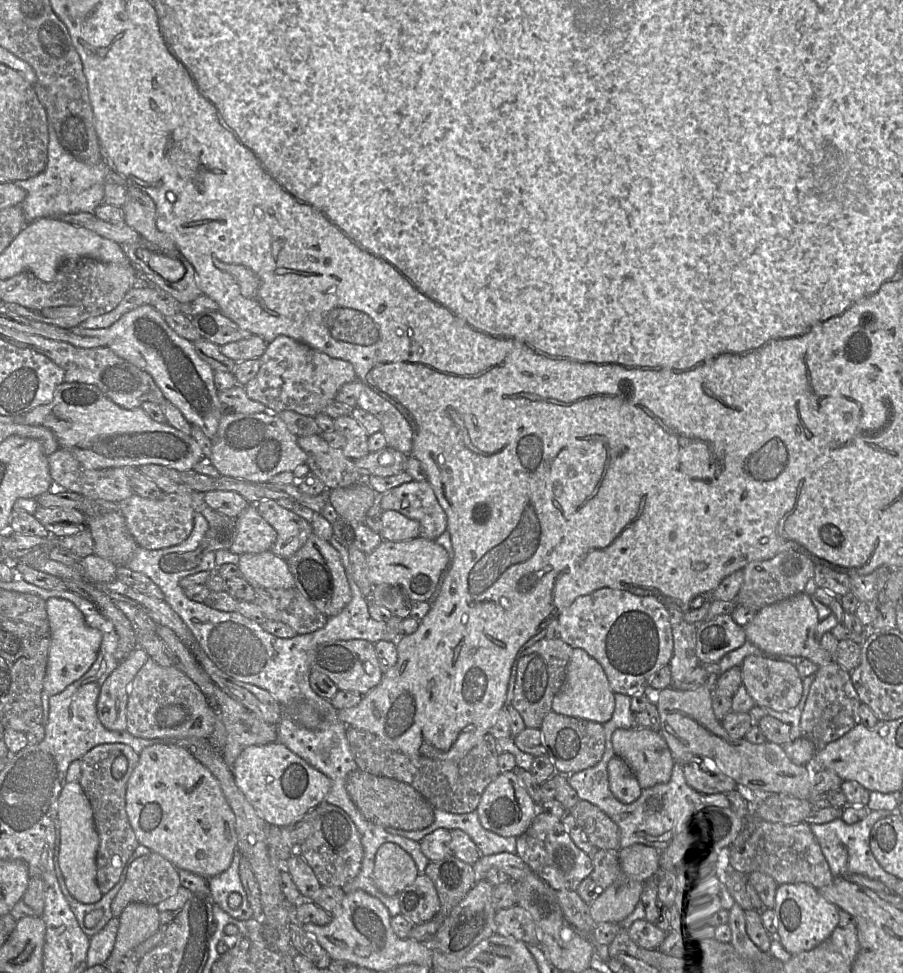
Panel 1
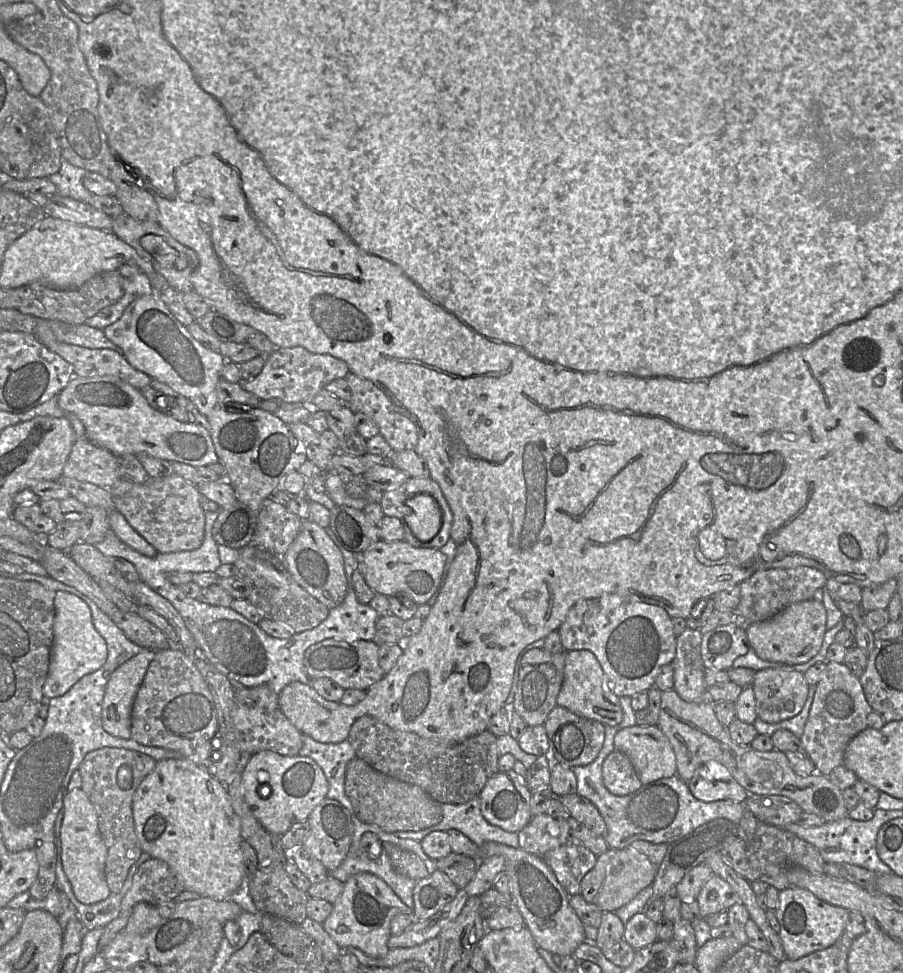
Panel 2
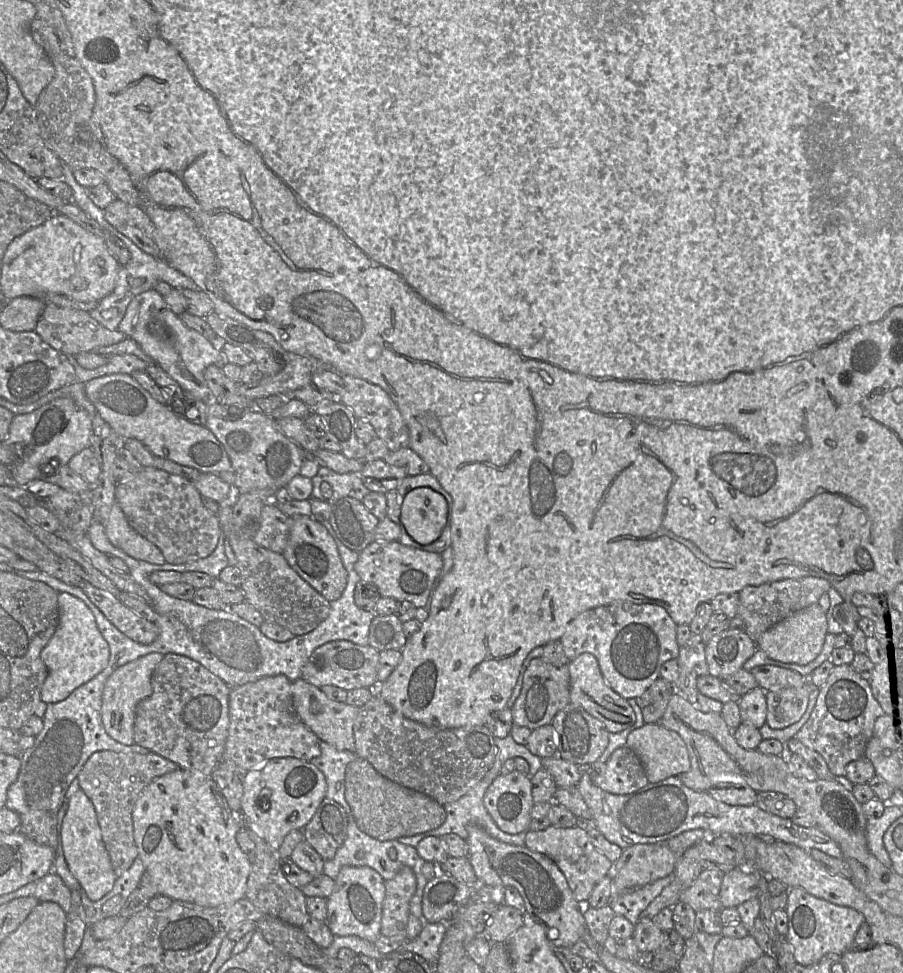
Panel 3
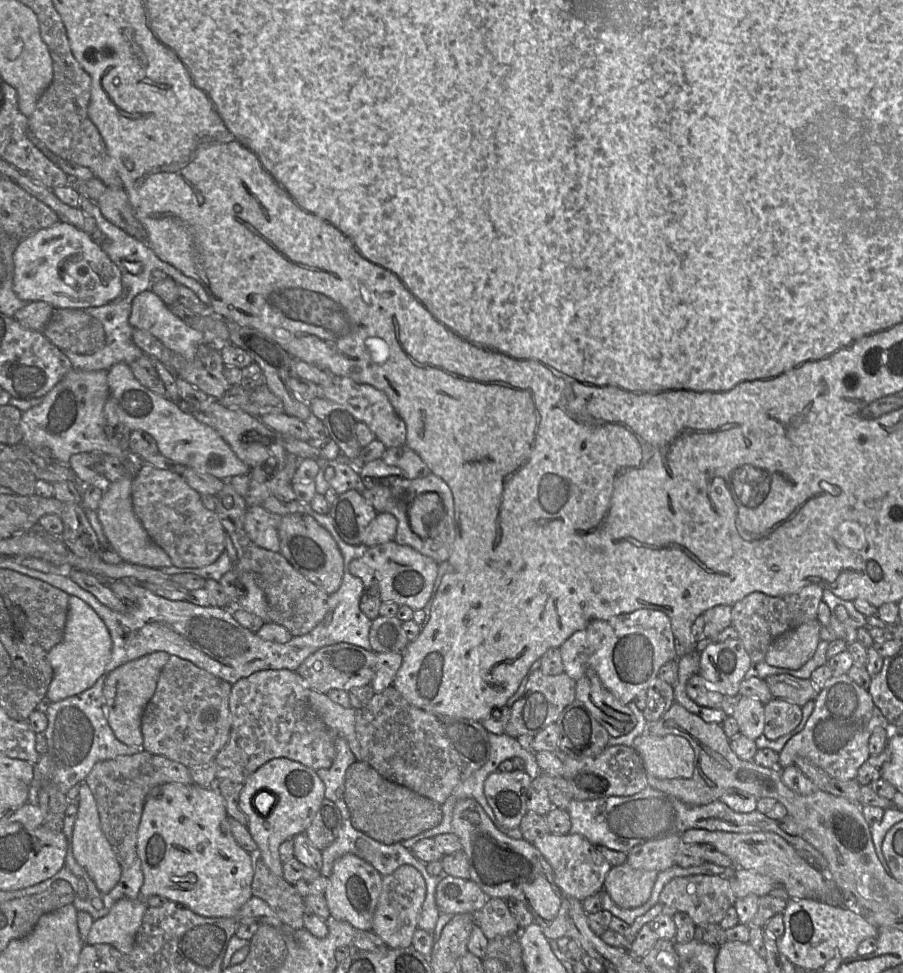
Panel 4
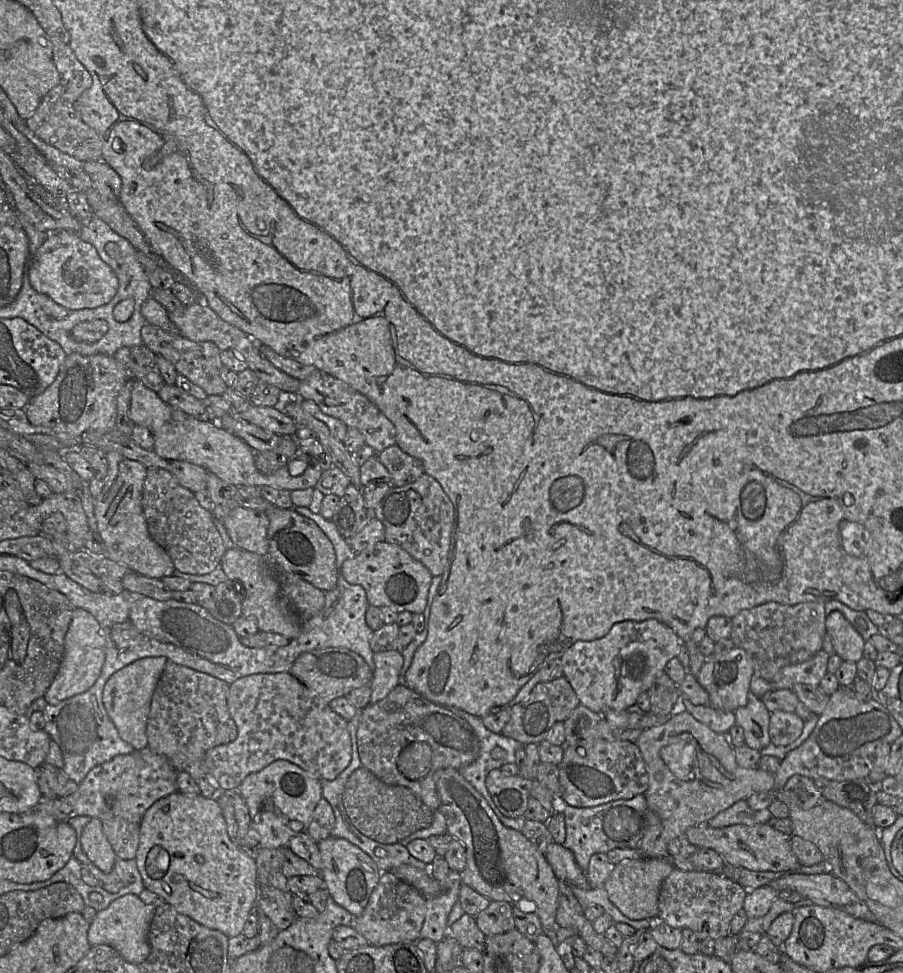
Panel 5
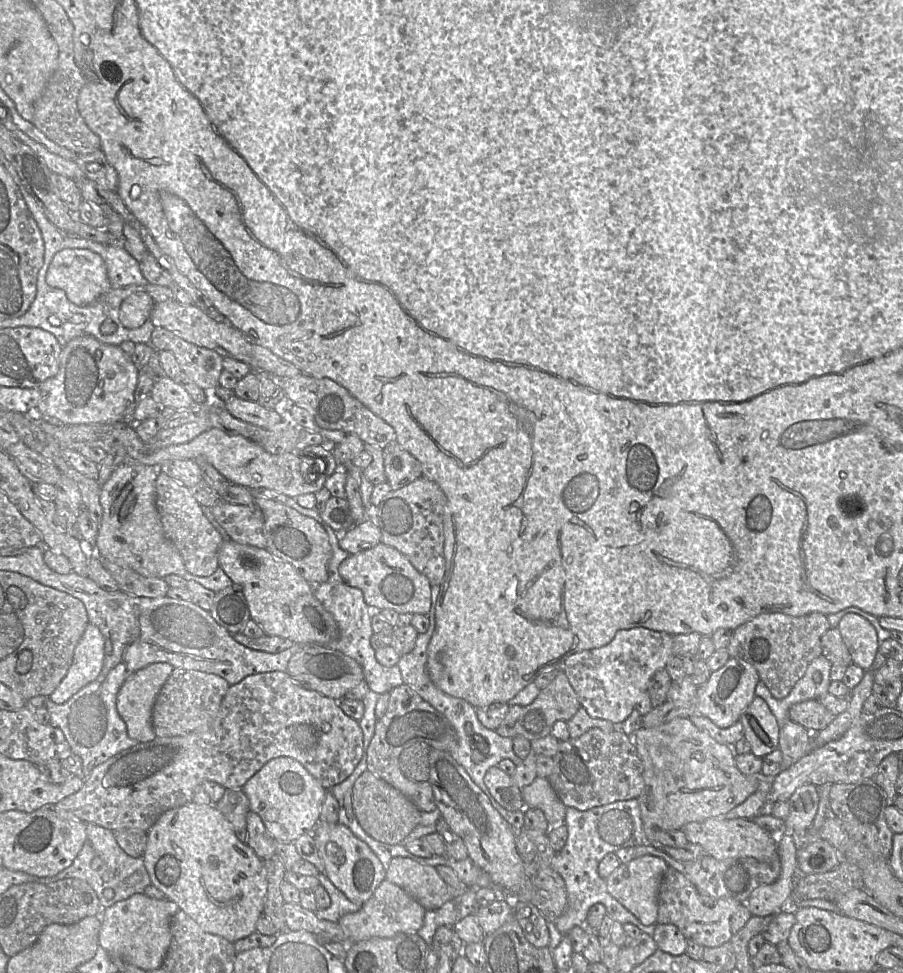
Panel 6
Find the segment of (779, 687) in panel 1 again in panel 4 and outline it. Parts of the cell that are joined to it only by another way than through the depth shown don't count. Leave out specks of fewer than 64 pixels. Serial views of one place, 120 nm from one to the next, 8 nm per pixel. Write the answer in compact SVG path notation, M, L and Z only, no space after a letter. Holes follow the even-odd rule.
M773 698L765 705L764 734L776 740L793 731L802 720L802 708L784 699Z

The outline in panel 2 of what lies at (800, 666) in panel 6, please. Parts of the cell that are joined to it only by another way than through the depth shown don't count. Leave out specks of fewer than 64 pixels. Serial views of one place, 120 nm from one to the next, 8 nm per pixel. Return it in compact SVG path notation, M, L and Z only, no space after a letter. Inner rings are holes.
M813 567L771 568L758 570L740 583L740 603L736 611L753 622L767 620L790 604L813 598L814 592L825 586L827 578Z

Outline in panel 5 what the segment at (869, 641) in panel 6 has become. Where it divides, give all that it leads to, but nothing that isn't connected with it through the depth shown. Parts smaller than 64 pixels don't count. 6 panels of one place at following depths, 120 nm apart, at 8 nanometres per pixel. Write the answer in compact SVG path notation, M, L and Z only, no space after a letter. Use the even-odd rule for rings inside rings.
M833 610L826 615L825 626L835 653L844 661L857 663L863 657L865 640L840 611Z

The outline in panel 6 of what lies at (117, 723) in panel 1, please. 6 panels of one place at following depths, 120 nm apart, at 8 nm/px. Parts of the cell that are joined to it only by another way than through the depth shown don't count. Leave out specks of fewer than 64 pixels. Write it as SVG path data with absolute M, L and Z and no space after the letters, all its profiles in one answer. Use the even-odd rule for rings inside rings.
M152 663L131 674L121 686L116 700L119 715L126 724L130 738L146 742L157 736L152 725L152 712L157 696L174 667L169 663Z

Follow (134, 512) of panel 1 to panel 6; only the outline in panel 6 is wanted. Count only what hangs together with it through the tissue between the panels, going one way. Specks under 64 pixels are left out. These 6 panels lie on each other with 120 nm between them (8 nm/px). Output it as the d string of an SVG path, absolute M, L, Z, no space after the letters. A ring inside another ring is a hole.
M162 471L158 473L155 491L156 507L164 533L179 550L188 573L201 577L214 574L220 567L219 553L224 539L207 519L203 507L193 497L189 488L181 485Z

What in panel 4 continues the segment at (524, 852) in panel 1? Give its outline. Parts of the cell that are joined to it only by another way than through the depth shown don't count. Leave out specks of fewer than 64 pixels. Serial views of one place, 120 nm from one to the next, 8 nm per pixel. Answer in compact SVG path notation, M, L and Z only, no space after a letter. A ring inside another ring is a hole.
M548 833L534 840L532 844L550 864L556 885L567 897L583 901L604 888L605 878L612 865L605 859L598 847L590 843L582 835Z

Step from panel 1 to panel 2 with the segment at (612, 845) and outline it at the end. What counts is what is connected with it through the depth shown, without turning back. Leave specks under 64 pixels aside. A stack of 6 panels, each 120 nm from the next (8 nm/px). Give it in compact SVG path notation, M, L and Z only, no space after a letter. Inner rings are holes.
M576 793L558 798L572 818L585 825L594 834L604 835L606 831L604 819L591 801Z

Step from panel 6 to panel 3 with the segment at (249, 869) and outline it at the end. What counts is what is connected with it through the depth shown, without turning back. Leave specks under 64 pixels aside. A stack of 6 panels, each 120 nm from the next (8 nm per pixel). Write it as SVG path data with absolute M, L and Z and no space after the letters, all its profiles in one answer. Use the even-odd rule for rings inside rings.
M178 768L154 779L133 809L134 840L149 882L131 893L119 915L129 919L158 895L203 907L228 906L244 898L251 860L236 840L242 824L211 776Z

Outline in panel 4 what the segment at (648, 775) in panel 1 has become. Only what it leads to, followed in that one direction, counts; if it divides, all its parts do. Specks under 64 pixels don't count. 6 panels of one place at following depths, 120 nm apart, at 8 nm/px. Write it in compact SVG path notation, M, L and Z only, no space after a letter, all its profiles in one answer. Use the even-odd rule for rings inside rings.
M644 733L634 739L632 747L642 758L647 775L662 778L670 774L679 780L693 777L698 756L690 741L683 736Z

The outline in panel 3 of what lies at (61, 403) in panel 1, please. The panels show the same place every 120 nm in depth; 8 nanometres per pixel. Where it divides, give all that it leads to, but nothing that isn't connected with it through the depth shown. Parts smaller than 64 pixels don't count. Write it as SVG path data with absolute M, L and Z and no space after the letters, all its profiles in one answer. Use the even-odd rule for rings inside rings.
M131 375L100 376L84 383L84 391L99 415L116 433L125 439L139 440L155 456L195 468L201 473L217 474L231 470L223 445L209 429L186 420L166 404L156 401Z

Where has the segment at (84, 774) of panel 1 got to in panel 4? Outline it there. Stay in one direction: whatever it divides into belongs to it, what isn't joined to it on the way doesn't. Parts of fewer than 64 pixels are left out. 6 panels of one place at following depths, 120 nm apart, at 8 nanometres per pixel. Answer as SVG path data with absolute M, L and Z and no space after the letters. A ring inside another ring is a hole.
M147 751L97 762L84 781L90 788L99 812L101 828L122 867L128 868L137 855L138 828L150 791L167 783L194 784L186 766Z

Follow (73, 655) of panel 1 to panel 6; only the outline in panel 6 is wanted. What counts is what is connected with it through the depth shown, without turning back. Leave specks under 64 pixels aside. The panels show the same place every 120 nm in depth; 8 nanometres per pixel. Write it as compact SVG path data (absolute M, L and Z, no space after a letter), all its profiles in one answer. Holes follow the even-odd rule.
M89 622L75 648L73 661L66 676L48 698L56 704L67 702L99 676L104 657L105 638L99 628Z

